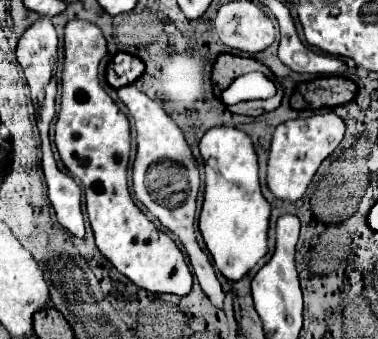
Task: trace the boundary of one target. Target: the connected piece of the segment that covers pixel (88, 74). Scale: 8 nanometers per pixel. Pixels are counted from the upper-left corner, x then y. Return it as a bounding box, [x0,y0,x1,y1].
[54,19,192,295]

